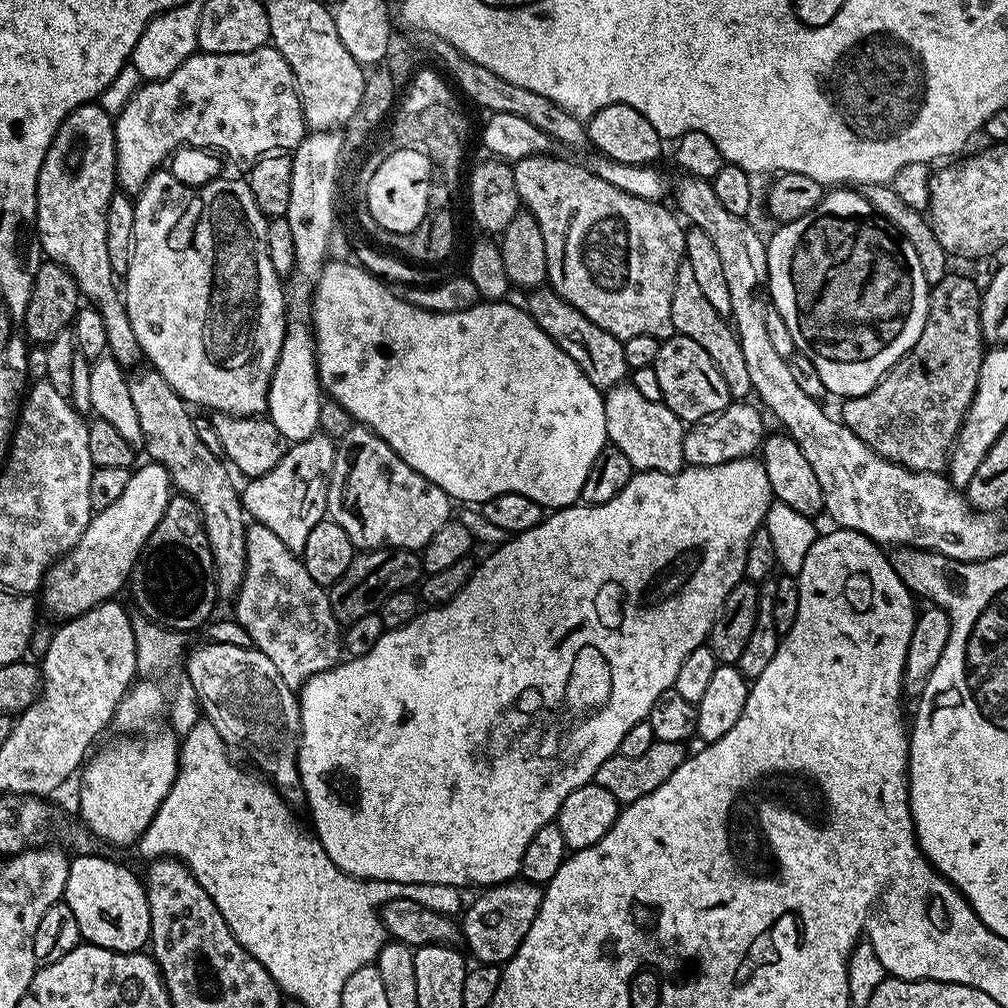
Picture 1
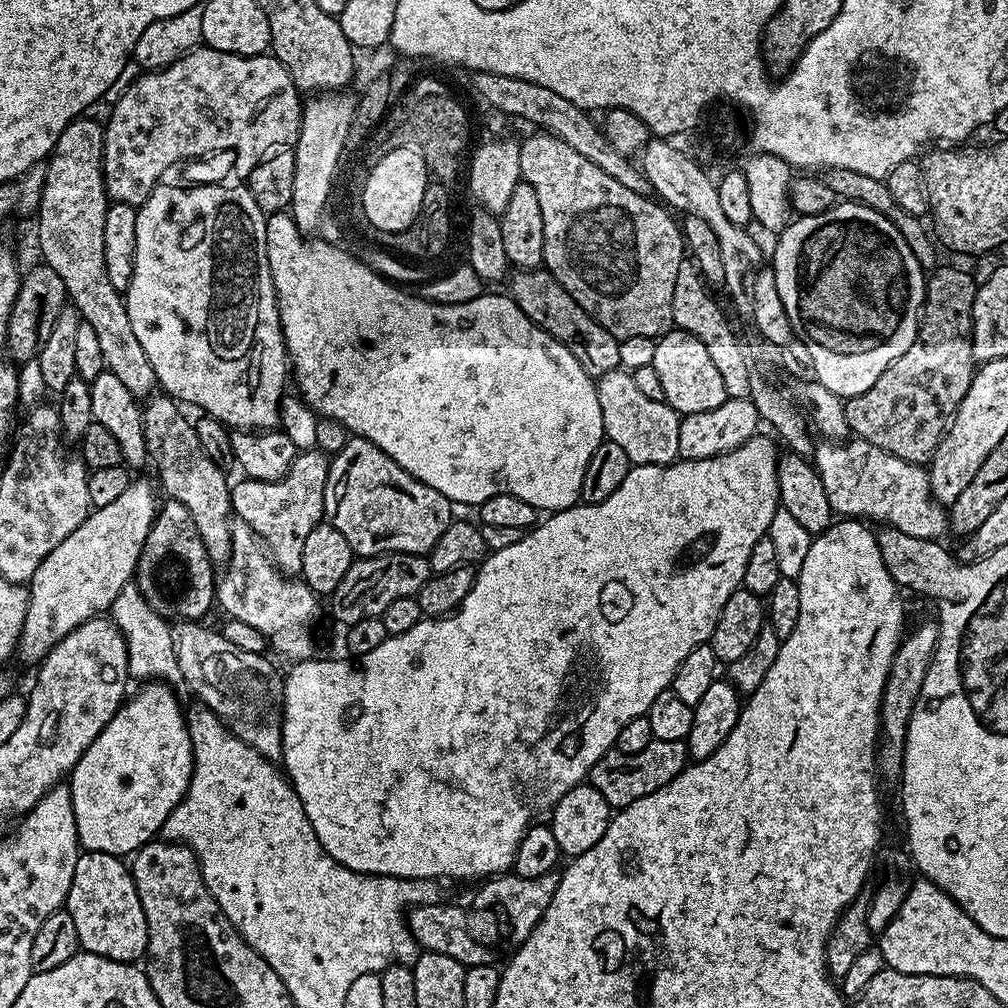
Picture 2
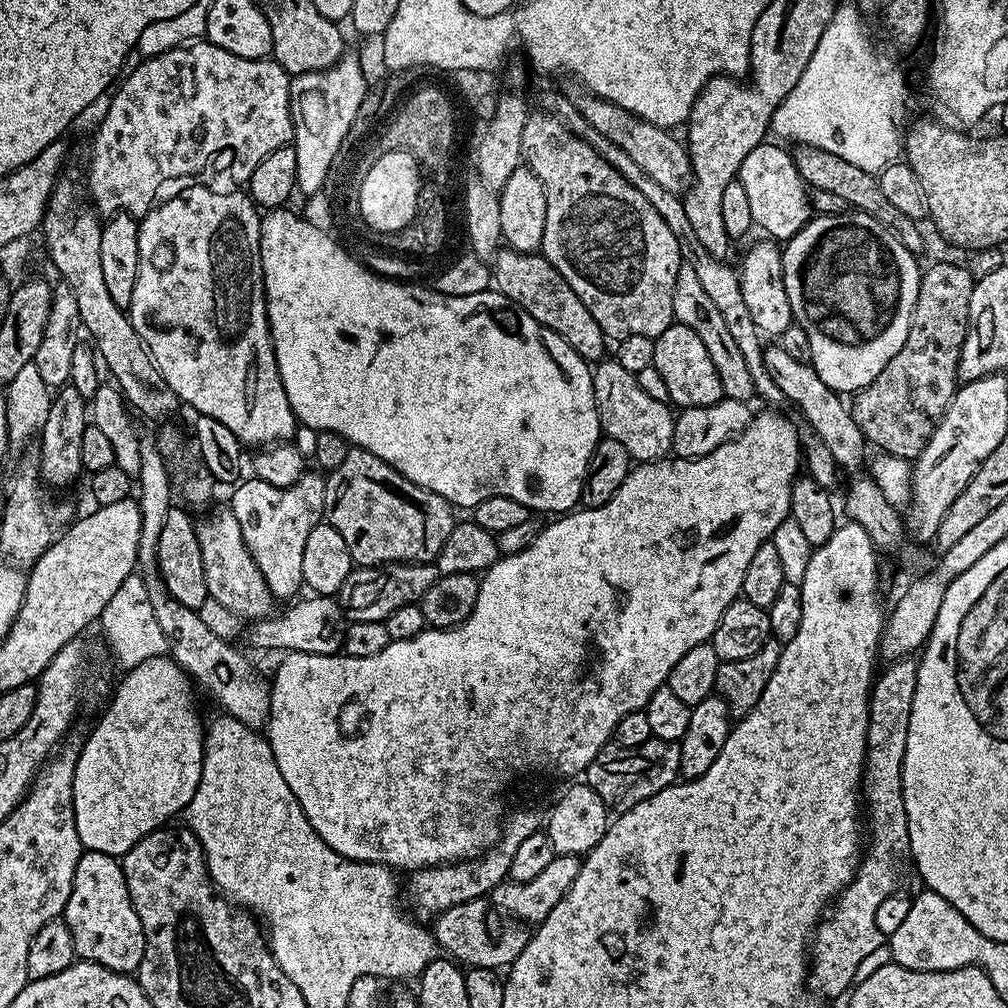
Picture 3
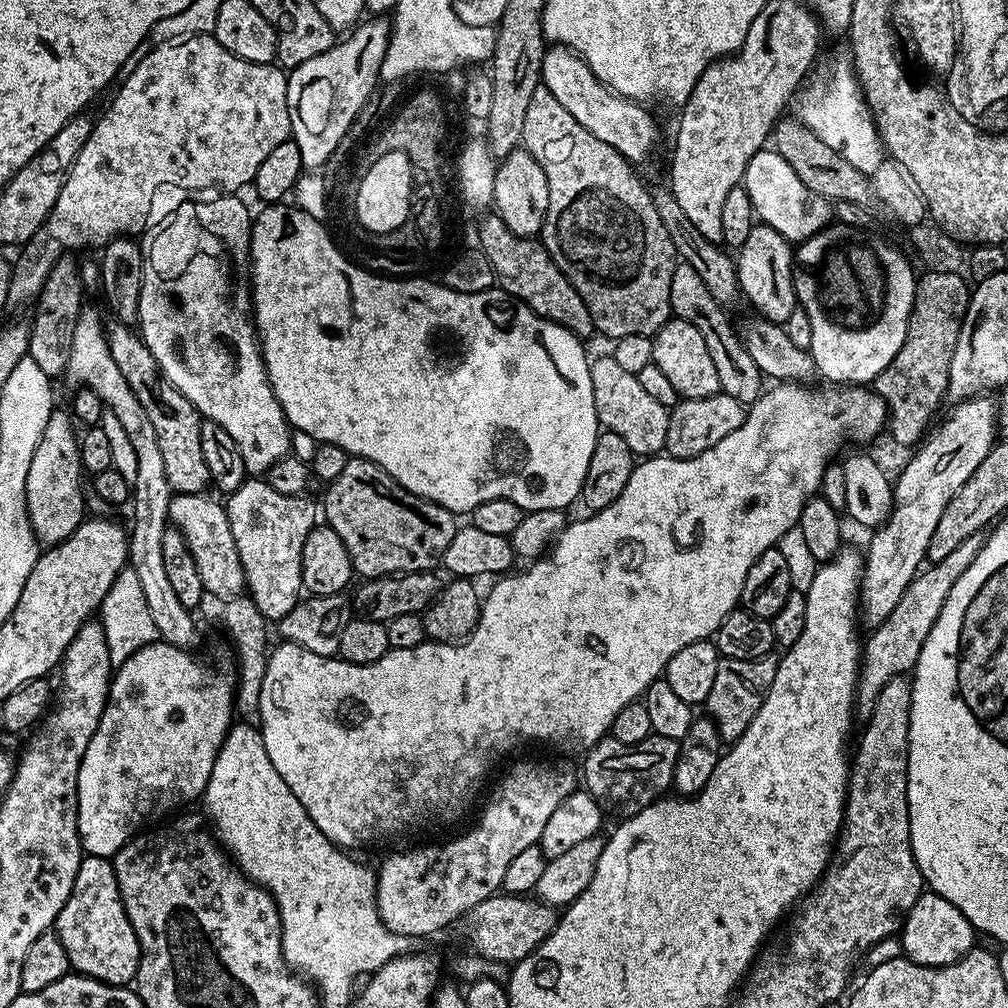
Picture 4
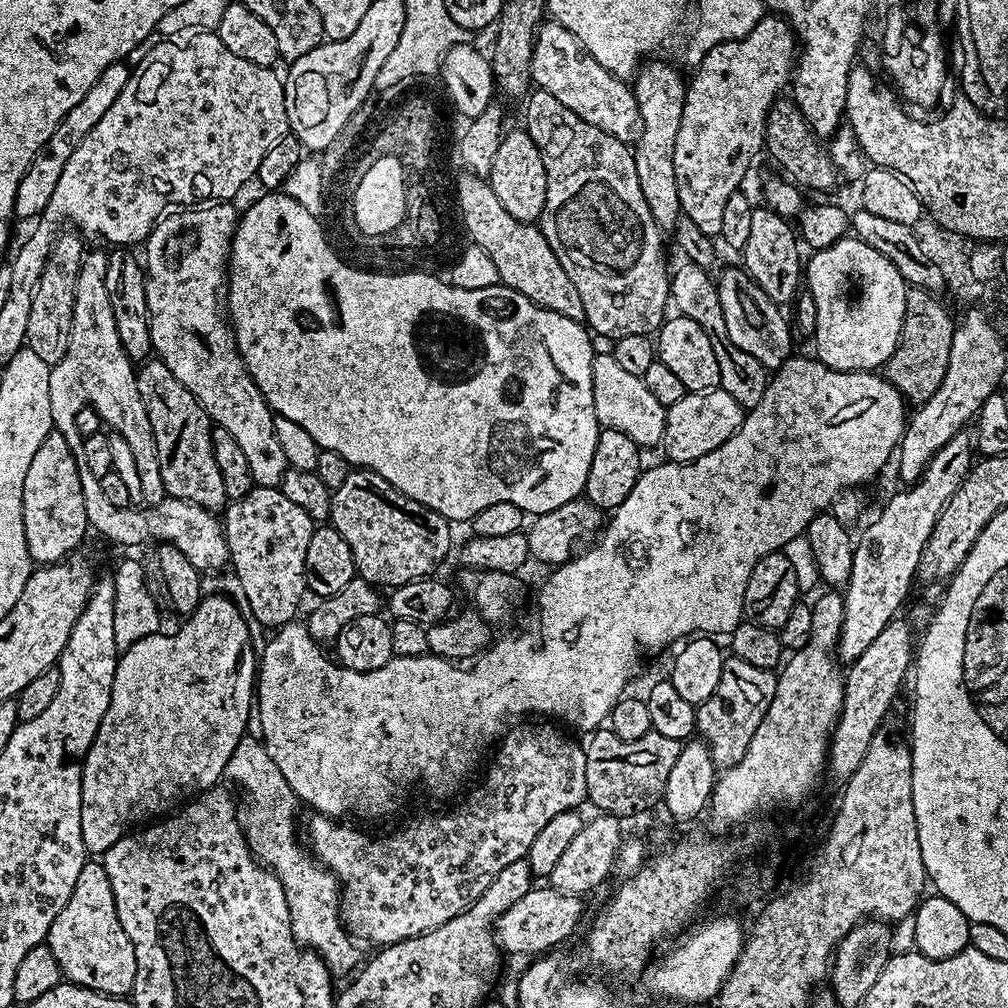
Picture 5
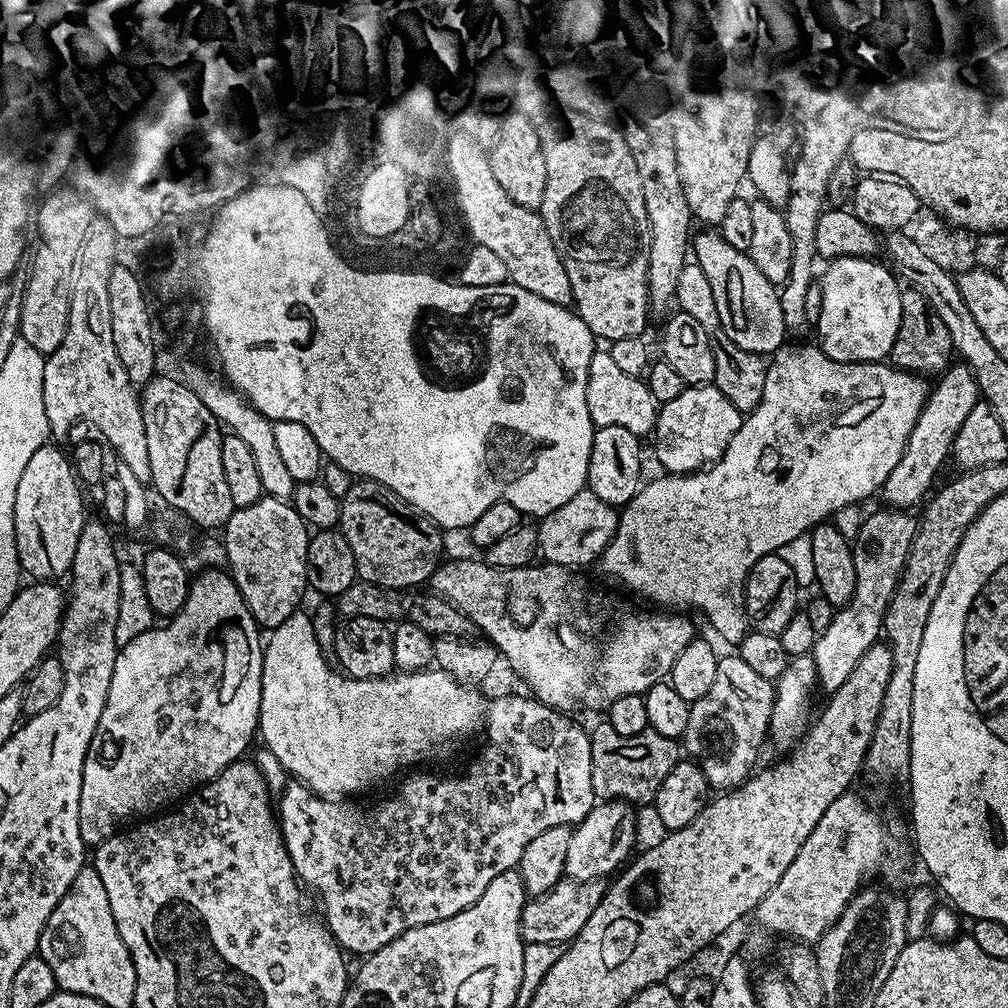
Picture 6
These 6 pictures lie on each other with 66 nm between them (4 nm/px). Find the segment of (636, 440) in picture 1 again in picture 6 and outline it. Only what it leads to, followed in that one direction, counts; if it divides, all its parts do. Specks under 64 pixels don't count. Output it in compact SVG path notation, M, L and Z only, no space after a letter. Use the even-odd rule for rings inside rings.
M607 350L593 351L586 382L586 402L590 418L596 428L602 426L626 426L630 434L644 438L656 427L658 405L654 394L650 394L647 383L639 376L631 376L621 370L610 358Z

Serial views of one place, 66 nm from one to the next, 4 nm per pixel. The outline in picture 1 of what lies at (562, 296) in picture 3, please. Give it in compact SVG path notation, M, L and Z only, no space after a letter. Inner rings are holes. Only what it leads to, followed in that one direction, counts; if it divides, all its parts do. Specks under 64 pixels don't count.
M541 286L531 289L527 296L526 311L530 319L562 351L570 354L570 358L574 358L578 370L582 370L582 374L586 374L586 378L590 378L593 386L607 390L625 383L630 369L626 362L623 340L614 338L614 334L602 330L602 326L594 326L594 322L590 322L590 318L586 318L586 314L582 314L582 310L574 310L574 306L565 302L557 292L552 291L551 287Z

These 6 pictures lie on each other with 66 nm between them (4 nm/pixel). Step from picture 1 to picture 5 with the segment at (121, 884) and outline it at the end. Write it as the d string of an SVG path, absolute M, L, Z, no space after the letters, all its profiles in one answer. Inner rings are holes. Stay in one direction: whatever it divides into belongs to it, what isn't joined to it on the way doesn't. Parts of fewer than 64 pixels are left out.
M89 859L82 866L78 874L78 882L74 882L74 894L70 894L58 918L54 918L46 943L48 949L54 954L54 958L58 960L61 977L67 983L77 984L107 996L127 997L131 993L136 973L134 946L126 930L122 930L122 922L118 922L118 914L114 906L114 890L110 890L110 878L106 878L106 870L99 859Z

